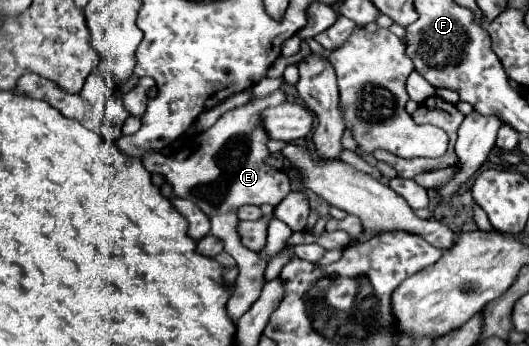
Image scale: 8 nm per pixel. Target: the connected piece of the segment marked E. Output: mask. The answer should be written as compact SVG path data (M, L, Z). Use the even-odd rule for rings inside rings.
M277 90L261 100L253 100L241 108L225 112L209 130L191 136L185 146L181 146L181 150L177 150L173 156L147 154L143 158L143 166L149 172L161 174L165 182L173 186L173 194L177 198L187 198L195 202L211 218L213 234L223 240L225 252L229 252L237 260L239 278L231 298L227 300L227 316L233 322L237 322L259 298L265 270L265 262L259 258L259 254L243 248L239 242L239 234L235 230L239 222L237 208L243 204L277 206L277 202L281 202L291 192L289 178L263 162L269 154L269 136L259 126L259 112L281 102L285 102L285 94Z

